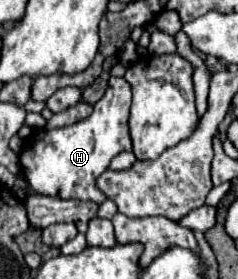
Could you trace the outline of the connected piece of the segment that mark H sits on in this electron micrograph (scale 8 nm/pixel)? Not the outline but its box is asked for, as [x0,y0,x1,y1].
[20,77,132,203]

